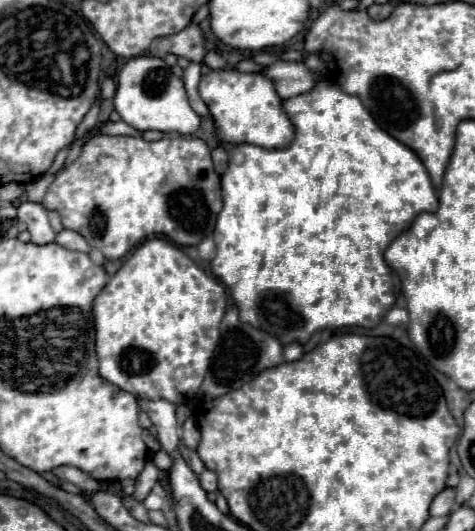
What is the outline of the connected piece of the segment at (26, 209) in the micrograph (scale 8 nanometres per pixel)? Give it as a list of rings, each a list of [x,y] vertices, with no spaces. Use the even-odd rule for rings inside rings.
[[[21,202],[17,208],[17,216],[21,222],[27,224],[27,230],[31,234],[33,244],[51,244],[55,242],[55,232],[47,220],[47,210],[41,204],[33,202]]]

